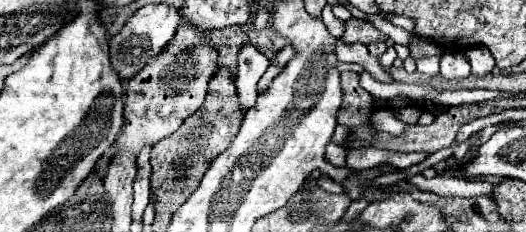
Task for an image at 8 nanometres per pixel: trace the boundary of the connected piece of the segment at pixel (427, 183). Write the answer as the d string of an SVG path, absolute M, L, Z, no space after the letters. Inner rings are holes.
M410 174L408 182L412 186L418 186L420 190L434 192L438 196L484 196L492 194L492 184L488 182L468 182L468 180L456 180L448 174L440 174L434 178L424 178L422 174Z

